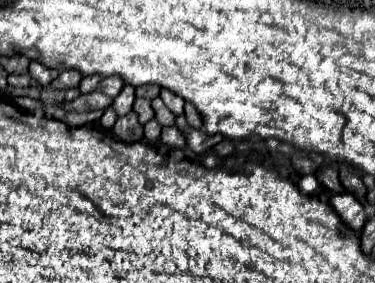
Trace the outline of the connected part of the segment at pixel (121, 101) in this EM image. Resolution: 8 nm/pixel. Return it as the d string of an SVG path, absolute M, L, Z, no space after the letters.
M124 87L120 91L120 95L114 99L112 107L114 107L116 115L122 117L122 115L126 115L126 113L132 111L132 103L134 103L134 87Z

